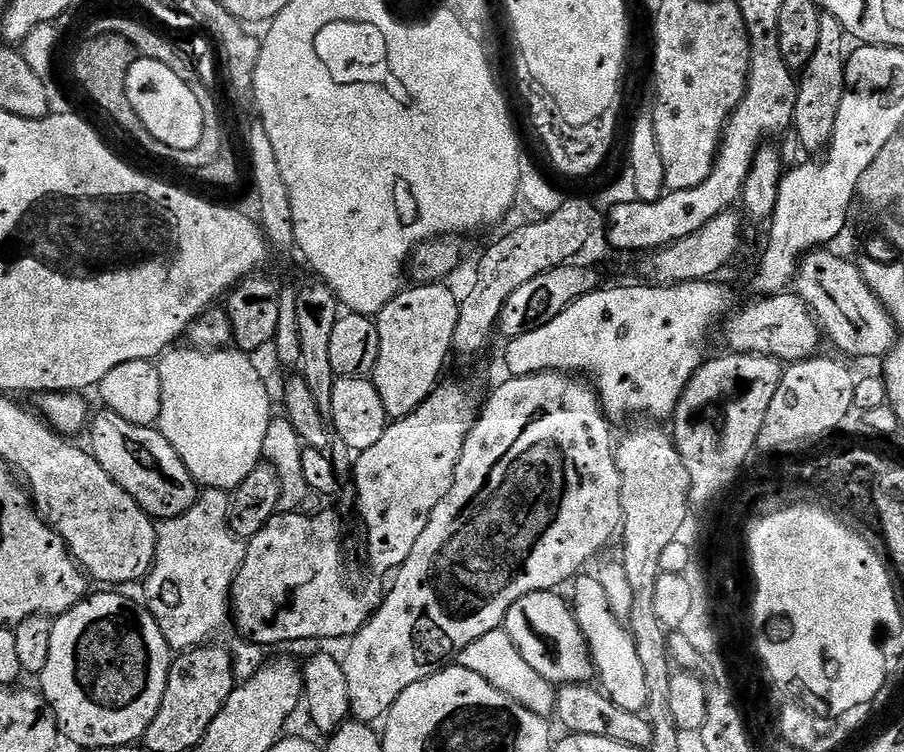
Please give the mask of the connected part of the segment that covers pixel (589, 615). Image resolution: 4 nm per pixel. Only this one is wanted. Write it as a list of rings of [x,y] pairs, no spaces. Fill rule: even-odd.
[[[592,574],[583,576],[575,581],[577,584],[572,596],[570,595],[570,607],[584,640],[588,643],[588,653],[592,656],[592,667],[598,680],[600,676],[599,687],[603,694],[612,700],[614,706],[634,713],[643,713],[648,706],[646,674],[642,671],[642,658],[638,658],[632,633],[611,612],[606,593],[599,585],[597,577]]]

